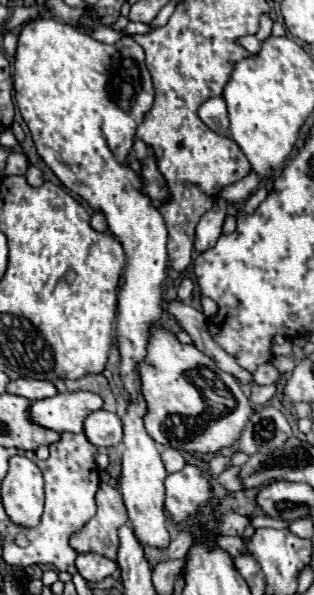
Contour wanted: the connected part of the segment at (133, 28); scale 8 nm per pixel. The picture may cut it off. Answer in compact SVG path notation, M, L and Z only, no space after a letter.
M129 22L127 24L127 28L123 30L125 34L131 34L131 36L135 36L135 34L149 34L149 32L153 32L155 28L151 26L151 24L143 24L143 22Z

